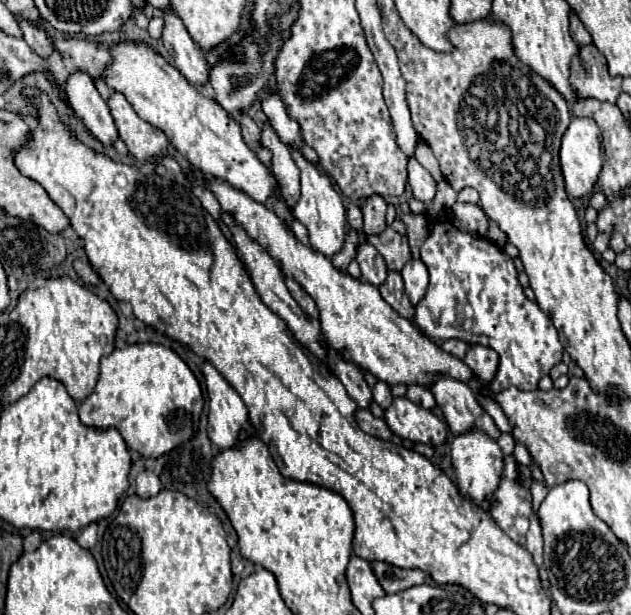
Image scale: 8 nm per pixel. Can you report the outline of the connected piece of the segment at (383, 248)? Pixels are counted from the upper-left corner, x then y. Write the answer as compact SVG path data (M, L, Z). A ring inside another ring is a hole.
M387 227L379 235L369 235L367 241L381 253L381 257L387 263L389 271L401 271L407 259L407 247L405 247L405 235L399 235L391 227Z

